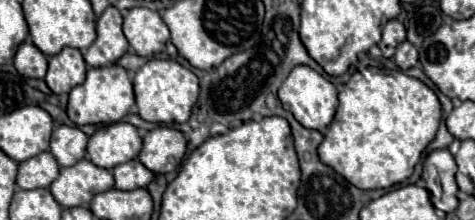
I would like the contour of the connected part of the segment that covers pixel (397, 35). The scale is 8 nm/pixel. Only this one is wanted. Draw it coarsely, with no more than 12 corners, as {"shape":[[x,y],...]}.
{"shape":[[398,20],[384,26],[378,44],[384,58],[392,58],[396,46],[406,40],[406,28]]}

